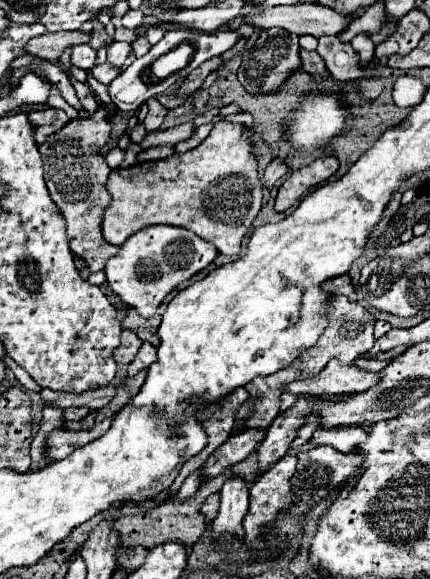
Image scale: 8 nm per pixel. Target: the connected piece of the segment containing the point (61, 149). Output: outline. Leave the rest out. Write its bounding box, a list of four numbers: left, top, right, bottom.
[49,105,119,273]

